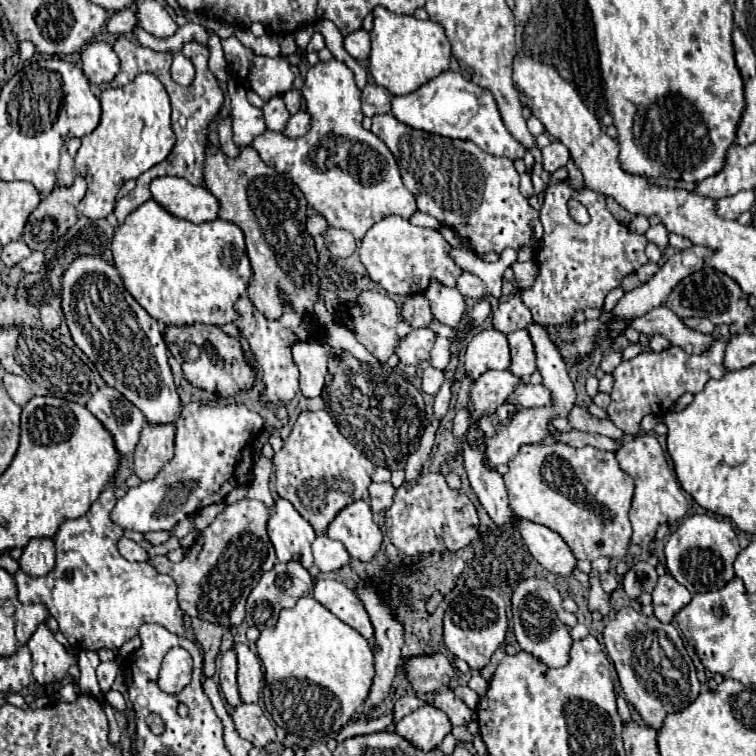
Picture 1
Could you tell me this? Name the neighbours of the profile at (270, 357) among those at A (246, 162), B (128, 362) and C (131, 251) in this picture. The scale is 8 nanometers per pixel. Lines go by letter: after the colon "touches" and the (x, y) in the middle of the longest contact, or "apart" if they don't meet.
A: touches (281, 308)
B: apart
C: touches (234, 307)

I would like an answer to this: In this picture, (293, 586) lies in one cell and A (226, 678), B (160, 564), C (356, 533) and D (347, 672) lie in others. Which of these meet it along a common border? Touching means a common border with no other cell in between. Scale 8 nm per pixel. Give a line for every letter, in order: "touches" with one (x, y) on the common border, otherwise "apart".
A: apart
B: touches (253, 588)
C: apart
D: touches (285, 608)

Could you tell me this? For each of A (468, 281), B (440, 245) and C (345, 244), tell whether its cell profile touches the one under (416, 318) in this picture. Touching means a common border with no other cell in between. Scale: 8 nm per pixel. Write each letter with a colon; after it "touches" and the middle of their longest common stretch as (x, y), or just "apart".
A: apart
B: touches (413, 294)
C: apart

